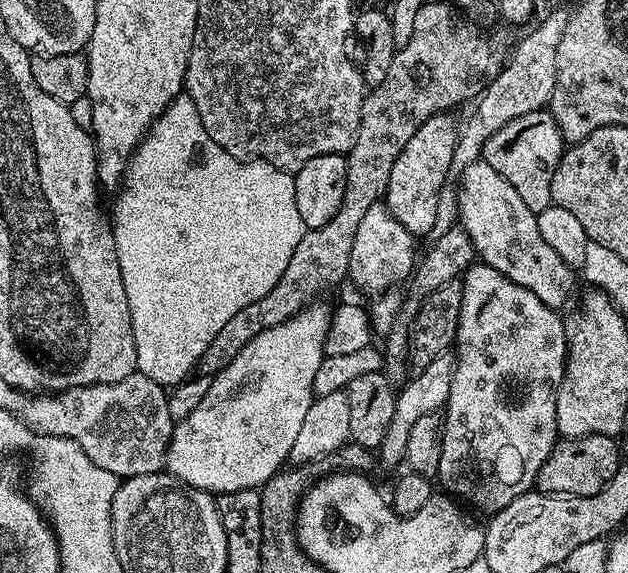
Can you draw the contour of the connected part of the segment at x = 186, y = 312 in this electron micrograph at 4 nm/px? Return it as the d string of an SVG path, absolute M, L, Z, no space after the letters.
M180 94L172 99L165 111L153 122L148 135L129 156L125 169L125 178L117 204L113 207L111 230L115 241L115 253L119 261L119 273L123 277L123 289L127 289L127 305L131 309L133 336L138 360L143 361L143 372L152 381L166 389L172 389L178 383L185 382L198 370L203 353L207 353L207 345L215 341L219 329L239 313L239 309L247 309L259 297L267 297L271 289L275 289L275 281L283 277L283 269L287 269L287 261L291 261L291 253L295 253L295 245L305 236L307 228L303 225L303 217L299 217L299 205L295 205L295 181L287 171L275 169L275 165L261 160L244 160L231 157L203 129L203 121L195 109L195 101L187 94Z

